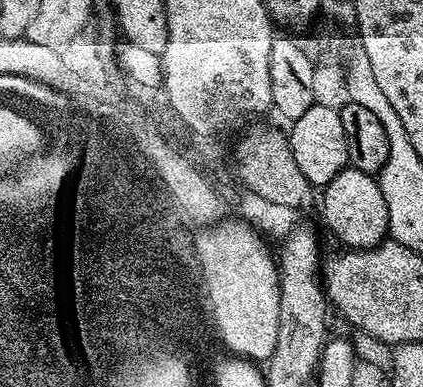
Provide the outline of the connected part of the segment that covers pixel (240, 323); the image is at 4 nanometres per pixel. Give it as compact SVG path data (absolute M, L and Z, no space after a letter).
M231 224L223 225L210 236L202 236L199 240L199 251L202 252L199 267L205 270L210 281L209 298L219 316L227 343L241 351L248 360L266 362L277 346L281 298L276 257L258 234L255 228L248 230L240 224Z

